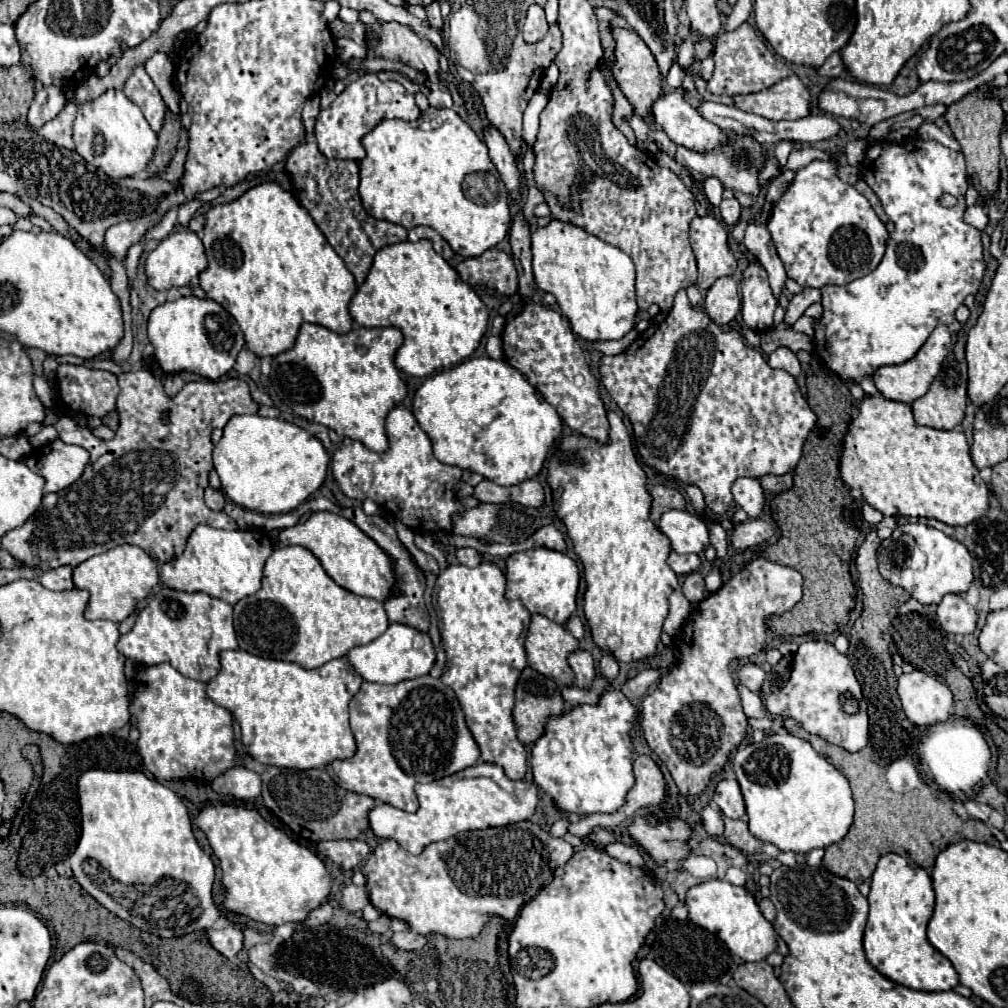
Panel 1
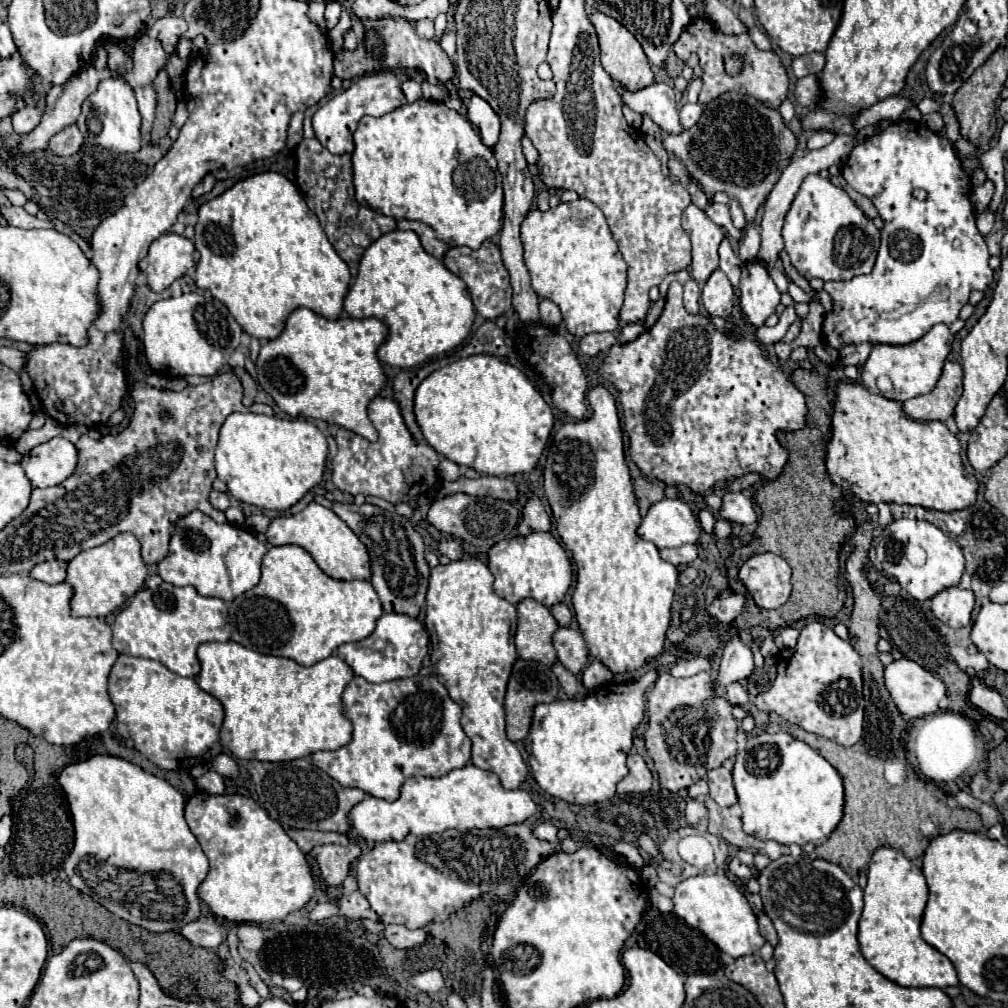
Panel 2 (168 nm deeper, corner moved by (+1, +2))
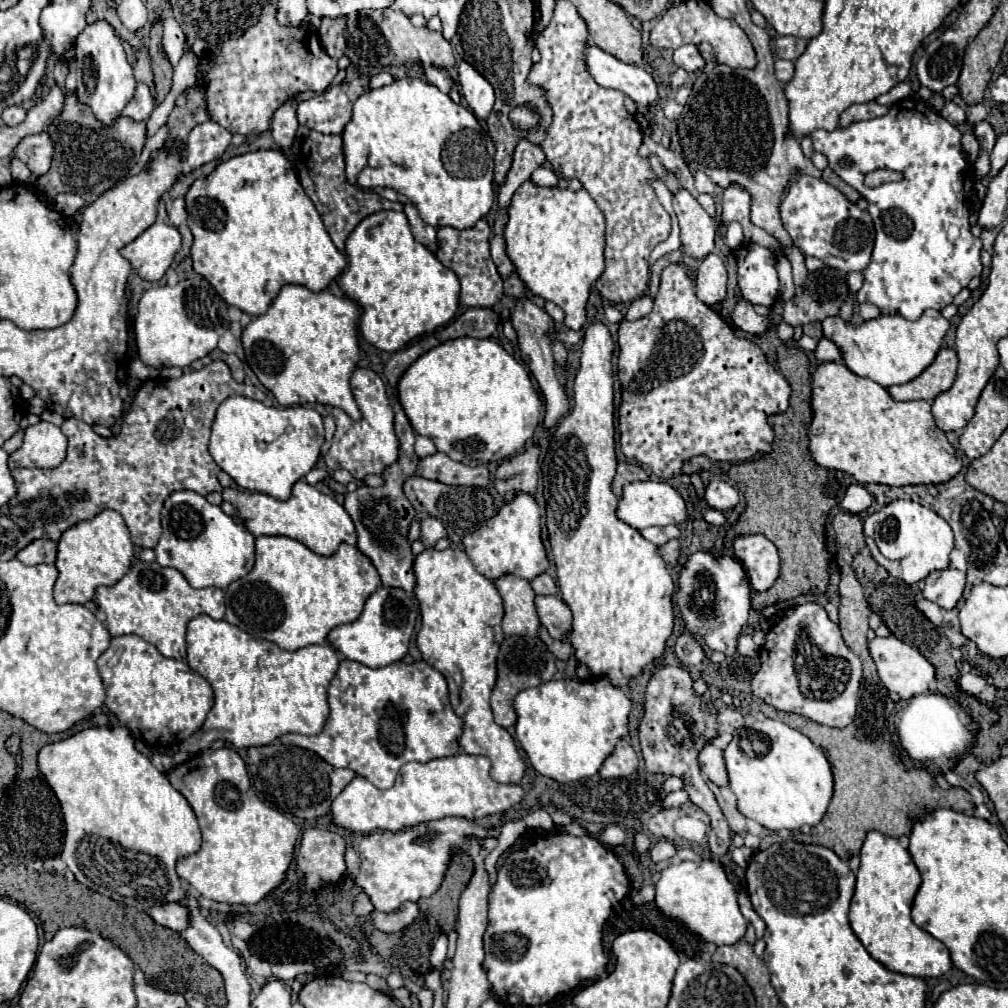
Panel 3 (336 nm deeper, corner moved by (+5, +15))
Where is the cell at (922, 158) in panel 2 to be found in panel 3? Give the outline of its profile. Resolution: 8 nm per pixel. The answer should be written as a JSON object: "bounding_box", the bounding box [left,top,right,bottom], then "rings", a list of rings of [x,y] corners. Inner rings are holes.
{"bounding_box":[812,98,982,320],"rings":[[[906,98],[906,100],[900,100],[896,102],[888,114],[880,116],[880,118],[872,118],[872,120],[862,120],[862,122],[856,122],[856,124],[850,124],[848,128],[836,128],[832,132],[828,130],[816,130],[812,132],[812,142],[814,142],[814,150],[824,154],[828,158],[828,168],[832,168],[846,184],[850,184],[854,190],[858,190],[866,202],[868,202],[868,212],[874,220],[874,230],[876,230],[876,242],[874,242],[874,252],[872,252],[872,262],[870,266],[862,272],[864,274],[864,286],[858,290],[858,302],[872,302],[874,306],[880,308],[882,314],[898,314],[898,316],[904,316],[908,320],[916,320],[922,316],[924,310],[928,308],[934,308],[934,310],[942,310],[944,306],[952,304],[954,296],[968,286],[968,282],[978,276],[982,272],[982,262],[980,262],[980,250],[982,250],[982,242],[980,238],[974,238],[972,232],[970,232],[970,224],[968,224],[968,210],[970,210],[970,194],[968,194],[968,188],[964,186],[964,182],[974,182],[974,170],[972,170],[972,164],[968,162],[964,150],[962,150],[962,144],[960,144],[960,130],[956,126],[952,126],[948,120],[944,120],[934,108],[926,106],[924,102],[916,102],[916,98]],[[848,156],[854,160],[854,164],[850,168],[840,168],[838,162]],[[878,168],[888,168],[888,170],[896,170],[896,172],[902,172],[902,180],[900,182],[886,182],[878,188],[868,188],[864,186],[864,176],[872,170],[878,170]]]}

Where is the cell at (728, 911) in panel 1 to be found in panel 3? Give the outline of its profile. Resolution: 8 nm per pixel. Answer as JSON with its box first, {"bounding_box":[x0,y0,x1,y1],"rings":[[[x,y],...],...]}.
{"bounding_box":[654,860,746,946],"rings":[[[702,860],[702,862],[676,862],[670,864],[668,868],[664,868],[660,872],[660,880],[656,882],[656,898],[654,898],[656,906],[670,918],[680,920],[690,932],[696,932],[698,936],[702,936],[702,940],[706,942],[714,942],[716,946],[722,944],[736,944],[738,940],[744,938],[746,934],[746,920],[740,914],[738,902],[736,902],[736,890],[732,886],[732,882],[726,878],[722,866],[714,860]]]}

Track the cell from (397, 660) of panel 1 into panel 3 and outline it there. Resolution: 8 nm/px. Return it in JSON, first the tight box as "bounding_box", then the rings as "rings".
{"bounding_box":[328,586,418,668],"rings":[[[380,586],[366,600],[362,614],[354,622],[330,630],[328,644],[348,660],[356,660],[368,668],[382,668],[406,656],[410,636],[416,626],[416,618],[418,618],[418,606],[402,588]]]}

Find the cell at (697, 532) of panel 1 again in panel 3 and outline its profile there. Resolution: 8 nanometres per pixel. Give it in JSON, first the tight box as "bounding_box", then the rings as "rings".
{"bounding_box":[616,480,686,530],"rings":[[[646,480],[646,482],[632,482],[622,488],[622,496],[618,498],[616,516],[630,524],[636,530],[648,528],[648,526],[668,526],[668,524],[680,524],[686,520],[686,504],[682,496],[666,482],[658,480]]]}

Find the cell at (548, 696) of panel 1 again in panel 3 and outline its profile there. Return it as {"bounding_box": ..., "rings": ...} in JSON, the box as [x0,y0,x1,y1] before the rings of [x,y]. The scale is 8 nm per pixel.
{"bounding_box":[490,636,556,728],"rings":[[[506,636],[500,644],[498,654],[498,680],[490,696],[490,706],[494,712],[494,722],[502,728],[508,728],[516,722],[516,712],[512,708],[514,696],[530,686],[540,686],[554,678],[556,674],[556,658],[546,648],[546,644],[540,638],[526,638],[526,636]]]}

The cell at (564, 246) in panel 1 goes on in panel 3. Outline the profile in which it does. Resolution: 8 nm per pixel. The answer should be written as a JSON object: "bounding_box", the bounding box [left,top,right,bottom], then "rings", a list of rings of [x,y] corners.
{"bounding_box":[504,180,604,330],"rings":[[[526,180],[510,200],[508,222],[504,226],[504,242],[506,254],[526,288],[532,294],[562,306],[562,310],[566,312],[564,324],[570,330],[580,330],[586,322],[588,290],[590,286],[594,286],[604,270],[604,216],[590,194],[586,190],[570,192],[562,188],[536,186],[532,180]]]}

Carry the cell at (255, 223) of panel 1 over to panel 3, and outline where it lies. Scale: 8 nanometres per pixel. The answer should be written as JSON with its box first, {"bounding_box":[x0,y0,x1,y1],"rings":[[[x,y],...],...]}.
{"bounding_box":[186,150,346,316],"rings":[[[256,150],[220,162],[206,178],[190,186],[186,210],[188,228],[194,236],[190,248],[194,270],[202,274],[228,304],[250,316],[264,314],[282,286],[302,284],[312,292],[320,292],[346,268],[344,254],[330,240],[320,214],[312,200],[308,200],[292,164],[280,150]]]}

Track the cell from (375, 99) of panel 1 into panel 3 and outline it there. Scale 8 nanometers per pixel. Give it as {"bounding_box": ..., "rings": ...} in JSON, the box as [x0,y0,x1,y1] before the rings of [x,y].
{"bounding_box":[296,76,368,134],"rings":[[[360,76],[352,82],[342,82],[328,88],[310,100],[304,100],[296,108],[298,122],[310,130],[322,134],[342,134],[346,122],[352,116],[354,100],[366,92],[368,76]]]}

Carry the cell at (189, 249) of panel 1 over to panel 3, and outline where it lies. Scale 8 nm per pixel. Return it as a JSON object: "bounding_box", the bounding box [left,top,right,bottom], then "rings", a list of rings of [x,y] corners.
{"bounding_box":[120,222,182,282],"rings":[[[154,222],[136,240],[126,244],[120,254],[132,264],[142,280],[158,282],[170,268],[182,238],[178,228],[164,222]]]}

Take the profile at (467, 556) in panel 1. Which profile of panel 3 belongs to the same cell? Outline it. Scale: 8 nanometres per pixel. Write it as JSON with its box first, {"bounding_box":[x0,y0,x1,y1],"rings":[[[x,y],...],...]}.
{"bounding_box":[420,516,446,548],"rings":[[[432,516],[420,520],[420,542],[426,548],[434,548],[440,538],[446,538],[446,528]]]}

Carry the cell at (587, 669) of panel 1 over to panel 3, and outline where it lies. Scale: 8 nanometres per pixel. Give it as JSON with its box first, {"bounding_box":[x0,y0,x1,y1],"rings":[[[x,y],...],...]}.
{"bounding_box":[534,594,572,640],"rings":[[[554,594],[554,596],[536,596],[534,604],[536,604],[536,610],[538,610],[540,624],[550,632],[552,638],[564,640],[566,634],[572,628],[572,612],[564,604],[564,600],[558,598],[558,594]]]}

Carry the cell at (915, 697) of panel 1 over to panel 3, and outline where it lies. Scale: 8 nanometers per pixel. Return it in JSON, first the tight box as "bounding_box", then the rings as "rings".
{"bounding_box":[868,636,934,700],"rings":[[[876,636],[874,640],[868,642],[868,650],[870,650],[870,656],[872,656],[876,668],[878,668],[878,676],[882,680],[882,684],[890,692],[898,694],[904,700],[916,696],[916,694],[928,692],[928,686],[934,680],[934,666],[916,648],[904,644],[896,636],[886,636],[886,638]]]}

